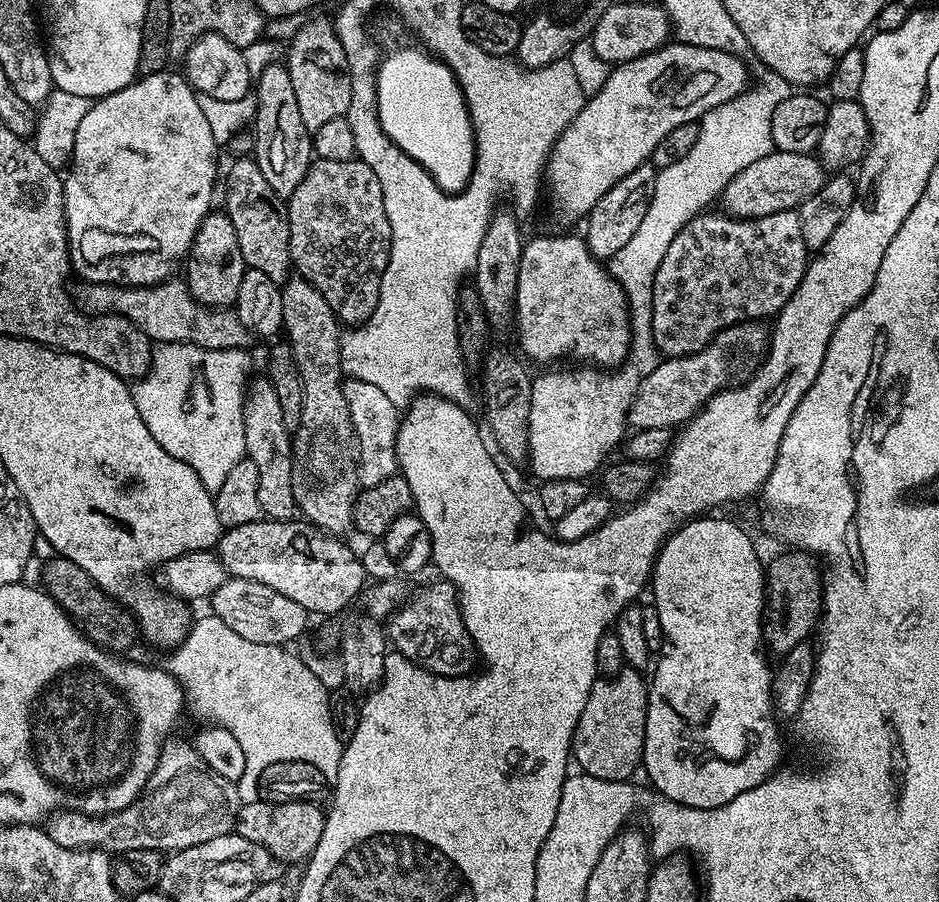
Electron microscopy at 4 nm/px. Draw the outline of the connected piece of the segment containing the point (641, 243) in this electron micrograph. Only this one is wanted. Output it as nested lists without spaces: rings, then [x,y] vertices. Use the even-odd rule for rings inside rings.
[[[757,63],[754,68],[754,76],[761,80],[761,84],[753,83],[751,87],[745,90],[740,96],[736,96],[730,102],[726,102],[722,106],[718,106],[714,110],[710,110],[701,116],[698,123],[700,129],[698,130],[698,142],[694,142],[694,147],[690,150],[690,154],[686,154],[686,158],[678,158],[678,162],[674,162],[674,166],[666,166],[659,169],[656,174],[656,181],[654,182],[654,198],[650,198],[650,210],[646,210],[646,218],[642,218],[642,223],[638,225],[638,231],[634,233],[634,238],[630,238],[630,242],[626,242],[626,246],[622,246],[622,250],[618,250],[612,256],[611,260],[607,261],[606,267],[608,273],[611,274],[622,286],[622,290],[628,299],[628,314],[632,317],[632,347],[628,349],[628,358],[623,364],[619,365],[615,370],[601,370],[596,366],[588,366],[584,373],[581,374],[580,380],[539,380],[539,378],[532,381],[532,400],[536,403],[538,408],[556,408],[556,472],[548,472],[548,446],[530,446],[528,451],[528,458],[526,461],[527,467],[532,467],[532,472],[537,476],[537,481],[543,482],[545,480],[582,480],[587,481],[588,475],[591,472],[599,473],[602,465],[609,459],[608,455],[617,448],[618,445],[625,439],[626,431],[629,427],[628,411],[634,402],[636,392],[640,388],[641,382],[644,380],[646,374],[650,374],[650,370],[654,370],[658,363],[658,353],[656,344],[652,340],[652,287],[654,286],[654,274],[658,274],[658,266],[662,266],[662,258],[666,258],[666,250],[670,250],[670,242],[674,242],[674,238],[678,238],[678,230],[682,230],[682,226],[686,226],[686,222],[690,222],[695,216],[701,215],[705,211],[704,208],[707,204],[716,204],[720,199],[720,195],[726,190],[726,186],[736,174],[742,174],[742,170],[746,170],[746,166],[753,165],[758,162],[758,158],[766,158],[766,154],[774,151],[772,147],[772,135],[770,134],[770,122],[774,118],[774,110],[778,110],[778,102],[782,102],[786,97],[793,95],[793,85],[787,84],[781,76],[774,74],[769,68],[761,63]]]

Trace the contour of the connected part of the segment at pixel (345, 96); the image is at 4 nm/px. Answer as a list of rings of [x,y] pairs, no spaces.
[[[331,19],[308,20],[297,30],[288,48],[286,67],[302,122],[306,122],[309,130],[326,126],[326,122],[334,122],[334,118],[339,116],[347,117],[352,97],[352,77],[348,74],[346,50]]]

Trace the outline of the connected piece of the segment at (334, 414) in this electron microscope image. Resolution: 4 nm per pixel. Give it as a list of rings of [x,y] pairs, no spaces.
[[[299,274],[284,281],[282,294],[282,329],[287,343],[294,350],[294,362],[298,366],[298,378],[302,378],[302,414],[300,425],[291,433],[292,438],[292,485],[299,515],[307,523],[313,524],[321,532],[344,534],[347,528],[353,527],[352,515],[356,505],[356,497],[360,495],[360,479],[358,478],[358,449],[354,426],[350,422],[350,406],[346,406],[344,397],[345,377],[340,370],[340,337],[342,325],[336,319],[334,310],[330,310],[330,302],[310,286]]]

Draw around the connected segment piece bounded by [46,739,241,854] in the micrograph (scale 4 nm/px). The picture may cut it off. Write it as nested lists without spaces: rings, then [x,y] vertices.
[[[175,740],[161,748],[154,787],[145,788],[136,803],[119,814],[103,818],[61,810],[47,821],[48,836],[63,848],[87,848],[109,854],[123,854],[130,850],[171,854],[210,842],[210,838],[229,835],[236,827],[236,816],[241,806],[236,784],[217,776],[191,743]]]

